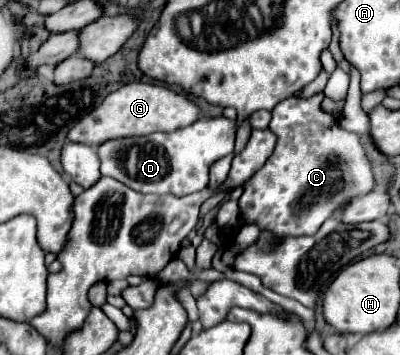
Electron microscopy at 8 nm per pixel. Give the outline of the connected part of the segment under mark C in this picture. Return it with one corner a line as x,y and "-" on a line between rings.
291,95
279,101
271,111
269,129
277,133
277,147
267,163
243,185
243,195
239,199
239,209
245,215
247,223
255,221
259,229
269,229
277,237
283,235
311,235
317,233
319,225
331,217
331,213
345,201
365,195
373,189
371,165
361,147
359,135
345,131
339,121
321,109
321,95
299,97

